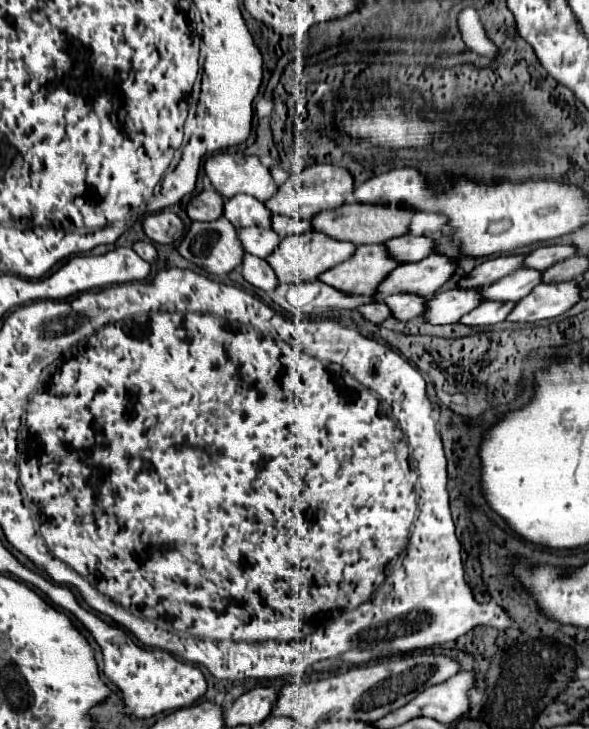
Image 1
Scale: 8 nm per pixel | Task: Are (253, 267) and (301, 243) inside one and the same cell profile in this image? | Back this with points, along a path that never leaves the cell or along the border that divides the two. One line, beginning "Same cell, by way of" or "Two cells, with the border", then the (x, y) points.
Two cells, with the border (265, 259), (265, 261), (268, 262), (268, 264), (270, 264), (271, 269), (275, 272), (275, 277), (278, 279), (279, 282)

